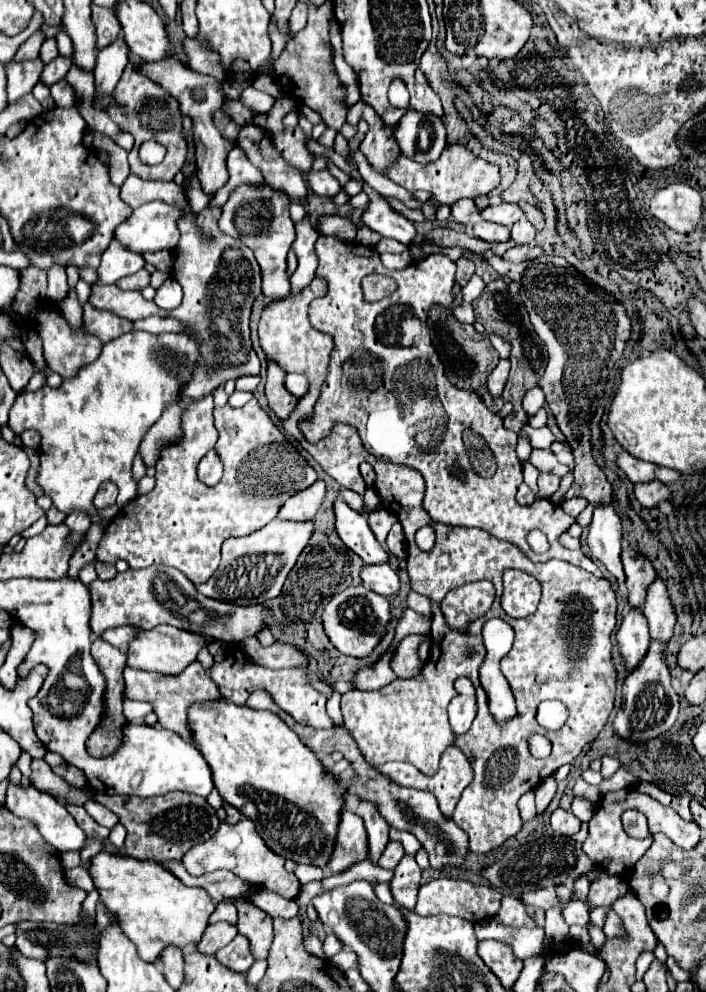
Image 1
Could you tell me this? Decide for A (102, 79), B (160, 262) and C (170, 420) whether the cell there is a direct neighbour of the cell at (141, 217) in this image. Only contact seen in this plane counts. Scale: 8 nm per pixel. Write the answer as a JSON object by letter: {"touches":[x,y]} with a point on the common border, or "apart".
{"A":"apart","B":{"touches":[157,250]},"C":{"touches":[174,205]}}

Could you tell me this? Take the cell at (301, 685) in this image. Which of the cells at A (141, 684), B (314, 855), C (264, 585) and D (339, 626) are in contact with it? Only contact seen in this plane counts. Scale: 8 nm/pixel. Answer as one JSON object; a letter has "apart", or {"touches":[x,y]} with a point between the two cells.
{"A":{"touches":[216,683]},"B":{"touches":[234,702]},"C":"apart","D":"apart"}

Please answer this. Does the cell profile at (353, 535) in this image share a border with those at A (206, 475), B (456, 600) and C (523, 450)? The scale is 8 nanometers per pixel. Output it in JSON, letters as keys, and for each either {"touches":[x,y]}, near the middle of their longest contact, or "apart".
{"A":"apart","B":"apart","C":"apart"}

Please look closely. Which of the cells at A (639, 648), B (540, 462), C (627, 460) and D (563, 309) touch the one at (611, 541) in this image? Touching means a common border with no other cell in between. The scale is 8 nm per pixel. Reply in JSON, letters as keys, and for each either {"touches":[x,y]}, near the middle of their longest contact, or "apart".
{"A":"apart","B":"apart","C":"apart","D":{"touches":[602,503]}}

